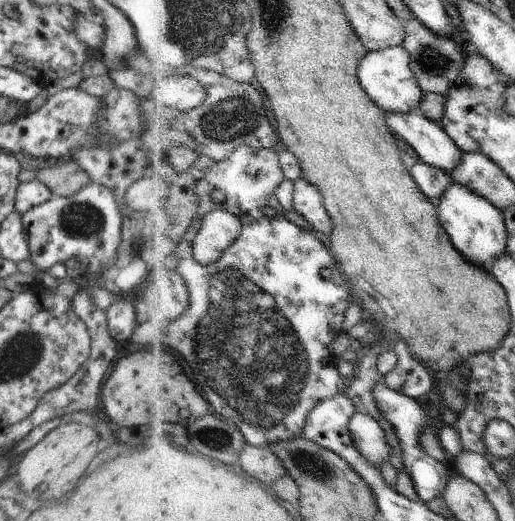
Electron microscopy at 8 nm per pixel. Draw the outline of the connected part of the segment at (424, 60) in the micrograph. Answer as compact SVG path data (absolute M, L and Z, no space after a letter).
M420 19L409 20L406 24L407 37L403 45L413 57L412 70L415 70L418 82L426 92L450 96L450 90L452 90L454 84L460 86L460 84L470 82L464 76L468 52L466 52L466 48L462 43L438 36Z

